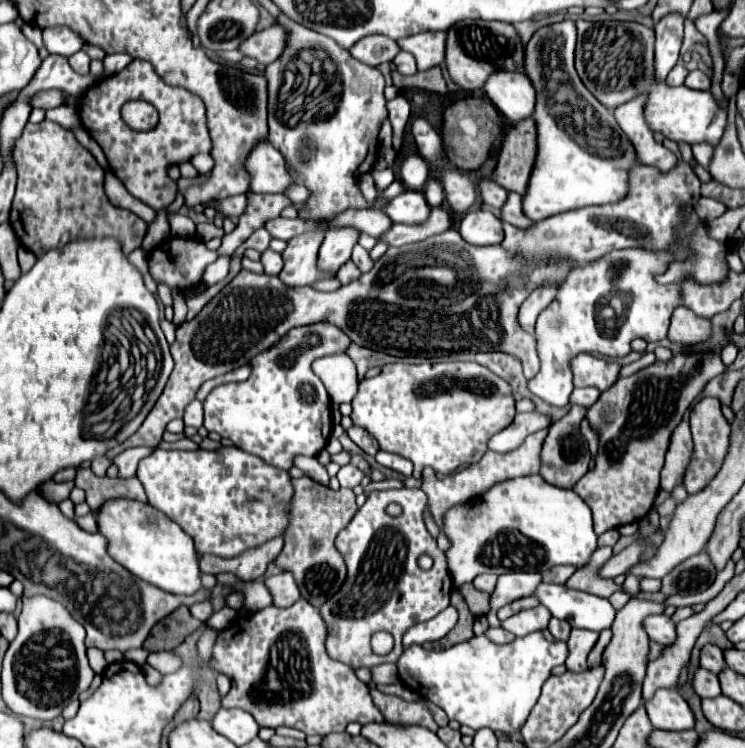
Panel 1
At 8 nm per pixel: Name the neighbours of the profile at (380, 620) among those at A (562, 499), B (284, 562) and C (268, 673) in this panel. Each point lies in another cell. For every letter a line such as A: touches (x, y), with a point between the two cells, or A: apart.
A: touches (448, 569)
B: touches (342, 558)
C: touches (325, 643)

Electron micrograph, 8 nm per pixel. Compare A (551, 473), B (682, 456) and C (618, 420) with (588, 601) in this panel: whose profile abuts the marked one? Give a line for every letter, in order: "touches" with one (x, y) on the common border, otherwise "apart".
A: apart
B: apart
C: apart

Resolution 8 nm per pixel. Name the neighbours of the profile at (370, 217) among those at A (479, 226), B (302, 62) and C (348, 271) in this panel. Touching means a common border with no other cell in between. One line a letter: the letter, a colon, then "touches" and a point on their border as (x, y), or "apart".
A: apart
B: touches (347, 210)
C: apart

